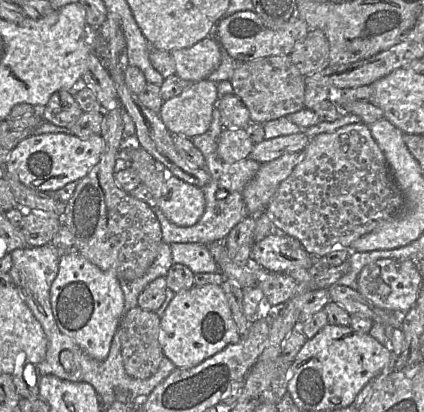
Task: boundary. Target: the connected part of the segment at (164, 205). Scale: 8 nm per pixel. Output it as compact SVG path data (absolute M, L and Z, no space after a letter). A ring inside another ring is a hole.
M168 175L164 194L159 199L153 198L153 203L172 223L182 227L196 224L206 205L202 188L173 175Z

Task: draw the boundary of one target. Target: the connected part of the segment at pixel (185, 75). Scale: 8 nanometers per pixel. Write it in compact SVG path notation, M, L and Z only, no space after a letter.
M213 35L191 47L174 50L171 54L175 62L176 75L191 82L207 79L221 61L220 45Z

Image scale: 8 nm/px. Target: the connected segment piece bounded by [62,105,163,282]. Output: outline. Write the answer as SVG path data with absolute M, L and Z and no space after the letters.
M119 105L104 113L100 135L104 149L100 161L79 180L67 202L62 223L75 237L78 253L103 271L112 270L120 280L141 278L155 261L163 242L161 225L153 208L122 190L115 180L115 162L124 136L122 110Z

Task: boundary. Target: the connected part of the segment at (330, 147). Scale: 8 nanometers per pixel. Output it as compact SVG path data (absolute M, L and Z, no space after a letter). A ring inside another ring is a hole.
M353 123L334 132L317 135L309 141L302 160L280 183L265 212L280 232L299 240L312 256L323 258L334 248L349 248L356 239L398 215L404 206L405 197L369 126Z

